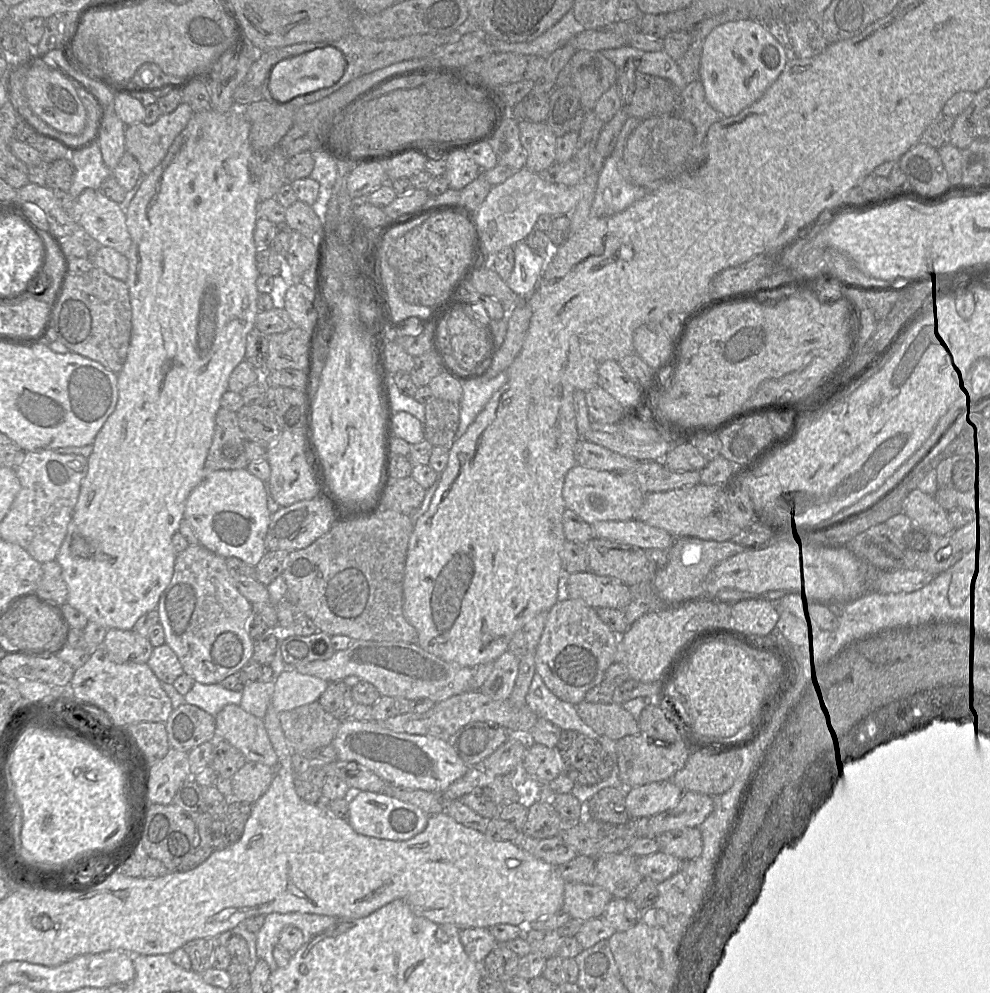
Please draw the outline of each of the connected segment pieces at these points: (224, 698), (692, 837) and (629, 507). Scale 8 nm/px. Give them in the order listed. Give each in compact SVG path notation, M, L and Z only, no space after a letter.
M194 681L193 687L185 695L185 702L198 706L212 716L215 716L228 704L240 705L241 691L232 691L219 684L202 684Z
M687 827L664 832L656 837L659 851L681 860L699 856L703 849L701 832L698 827Z
M576 464L566 474L562 488L566 509L574 511L588 524L597 521L631 520L642 505L645 493L622 478L620 473L596 470Z

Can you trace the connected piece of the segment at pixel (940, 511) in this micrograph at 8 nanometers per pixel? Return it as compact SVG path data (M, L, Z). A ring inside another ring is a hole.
M919 488L909 493L903 502L902 512L911 518L913 529L946 535L956 528L956 515L945 510L933 495Z

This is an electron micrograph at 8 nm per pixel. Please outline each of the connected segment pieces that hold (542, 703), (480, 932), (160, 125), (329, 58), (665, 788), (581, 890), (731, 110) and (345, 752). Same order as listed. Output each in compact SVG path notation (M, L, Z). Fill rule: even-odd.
M535 672L526 696L526 705L537 714L559 727L561 730L573 730L597 740L617 763L616 742L596 733L578 715L575 705L565 702L554 695Z
M485 927L462 928L460 940L468 957L479 964L482 976L486 975L486 971L483 969L483 960L498 945L498 941L490 930Z
M181 102L173 112L161 114L151 125L143 122L126 125L125 150L138 161L142 175L147 175L164 159L193 113L187 103Z
M332 46L317 48L299 55L291 56L275 64L269 73L271 103L286 103L300 95L308 94L334 85L346 69L346 60L340 50Z
M670 780L635 786L626 789L626 809L631 819L654 816L676 806L683 794Z
M566 882L563 909L572 918L587 921L602 917L612 895L594 883Z
M750 19L725 23L714 28L705 38L699 68L699 80L703 84L707 102L723 117L735 116L757 101L779 77L788 61L783 46L769 33L766 24Z
M341 720L331 743L339 761L356 762L392 786L443 793L468 767L447 741L425 735L397 733L374 720Z

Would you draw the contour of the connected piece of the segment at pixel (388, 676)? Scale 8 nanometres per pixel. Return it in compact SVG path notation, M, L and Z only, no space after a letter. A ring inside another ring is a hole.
M353 640L348 648L336 651L329 659L298 664L293 668L301 674L327 682L343 681L345 677L354 675L372 684L381 696L403 697L412 701L426 698L438 703L473 690L472 668L447 662L417 643L404 641Z

